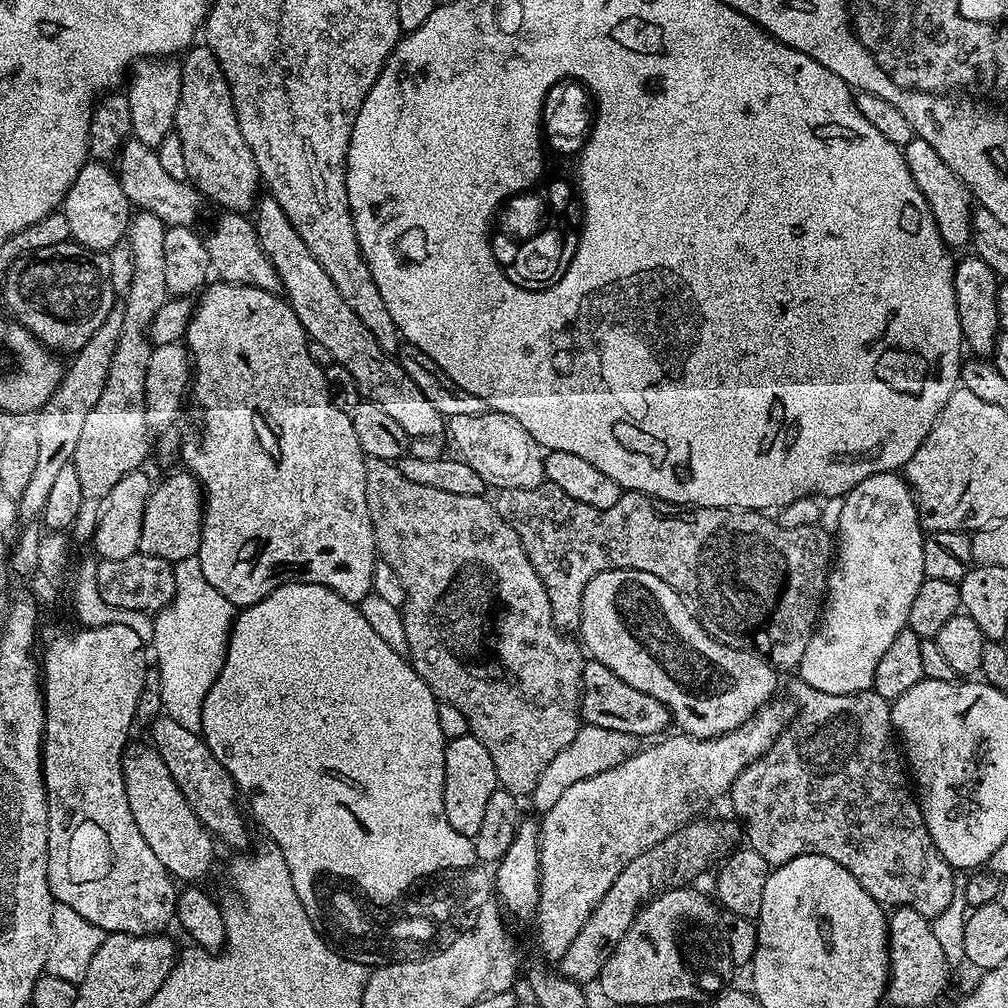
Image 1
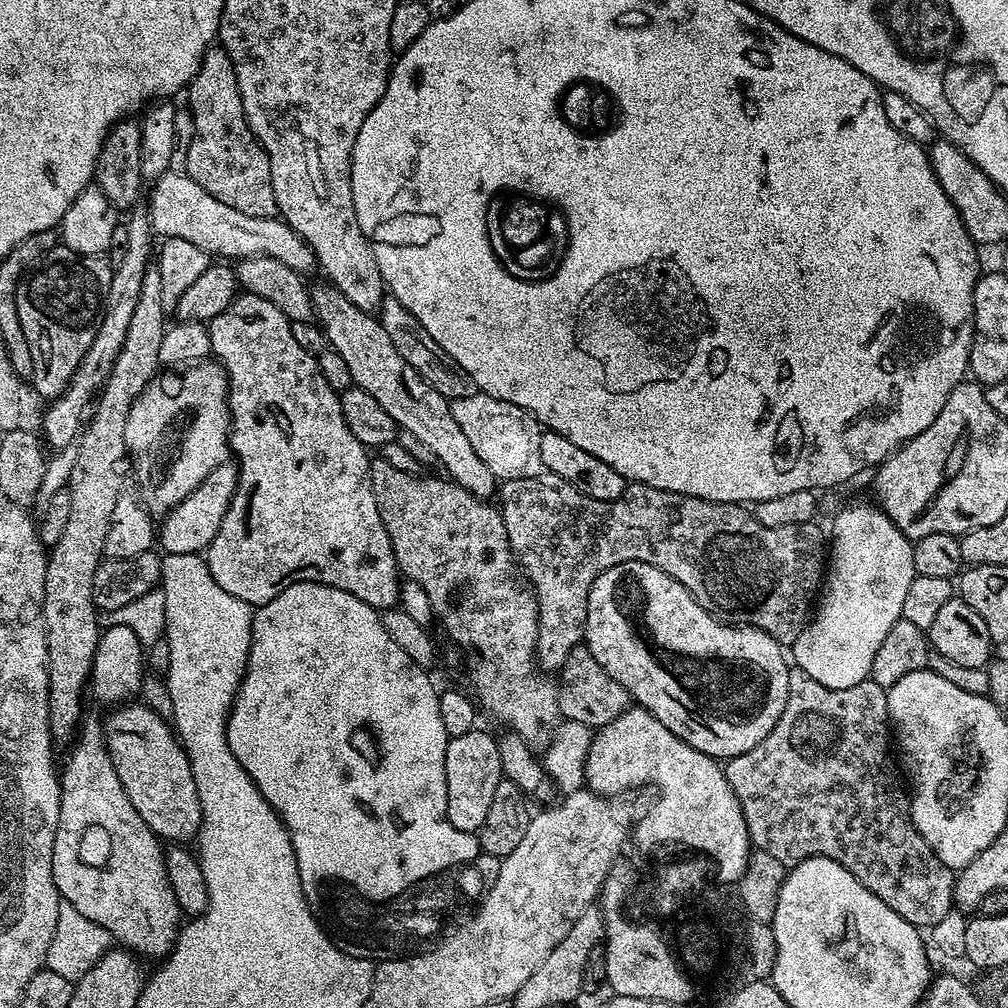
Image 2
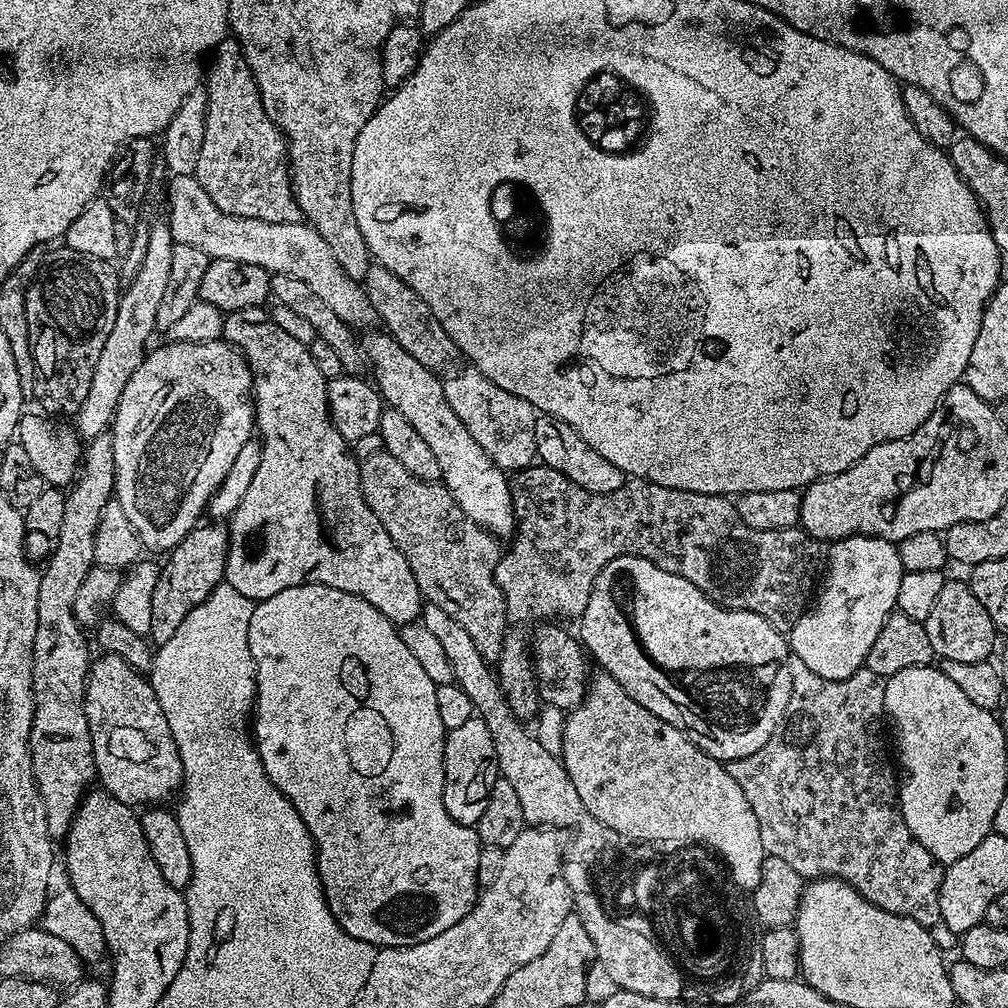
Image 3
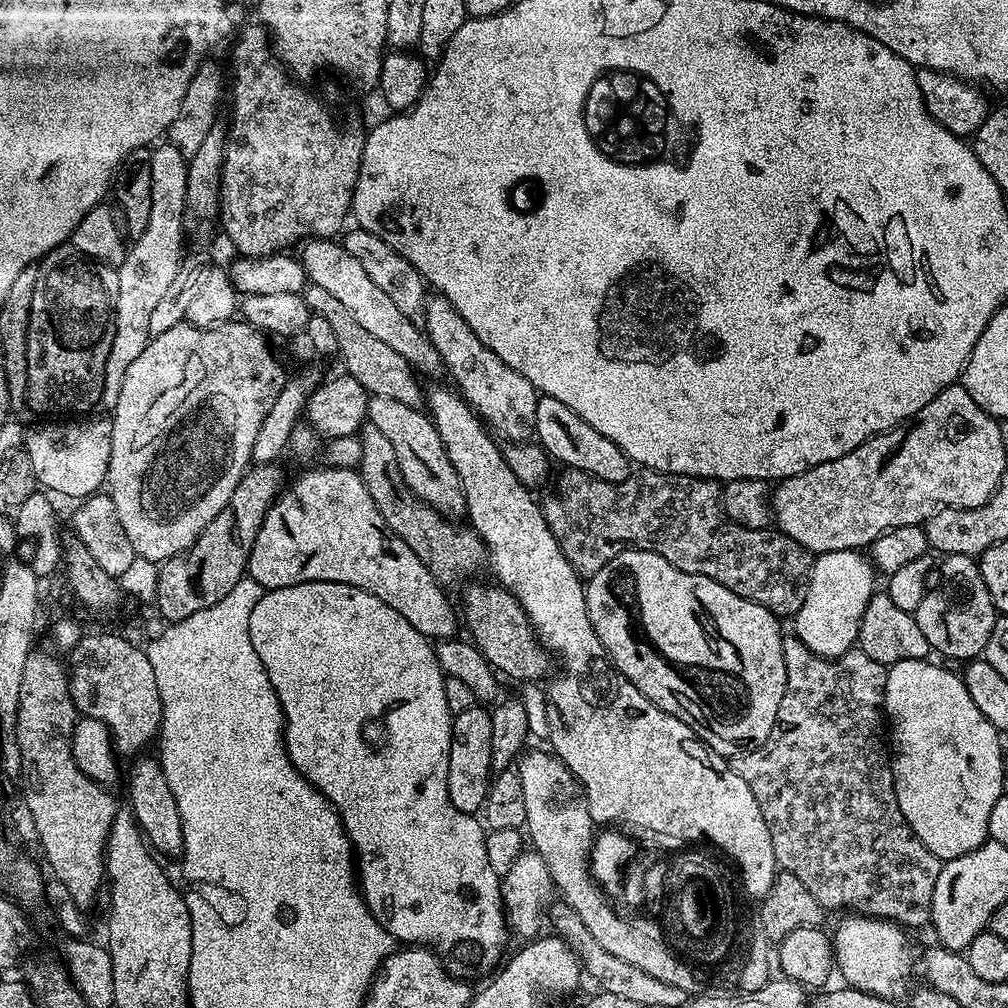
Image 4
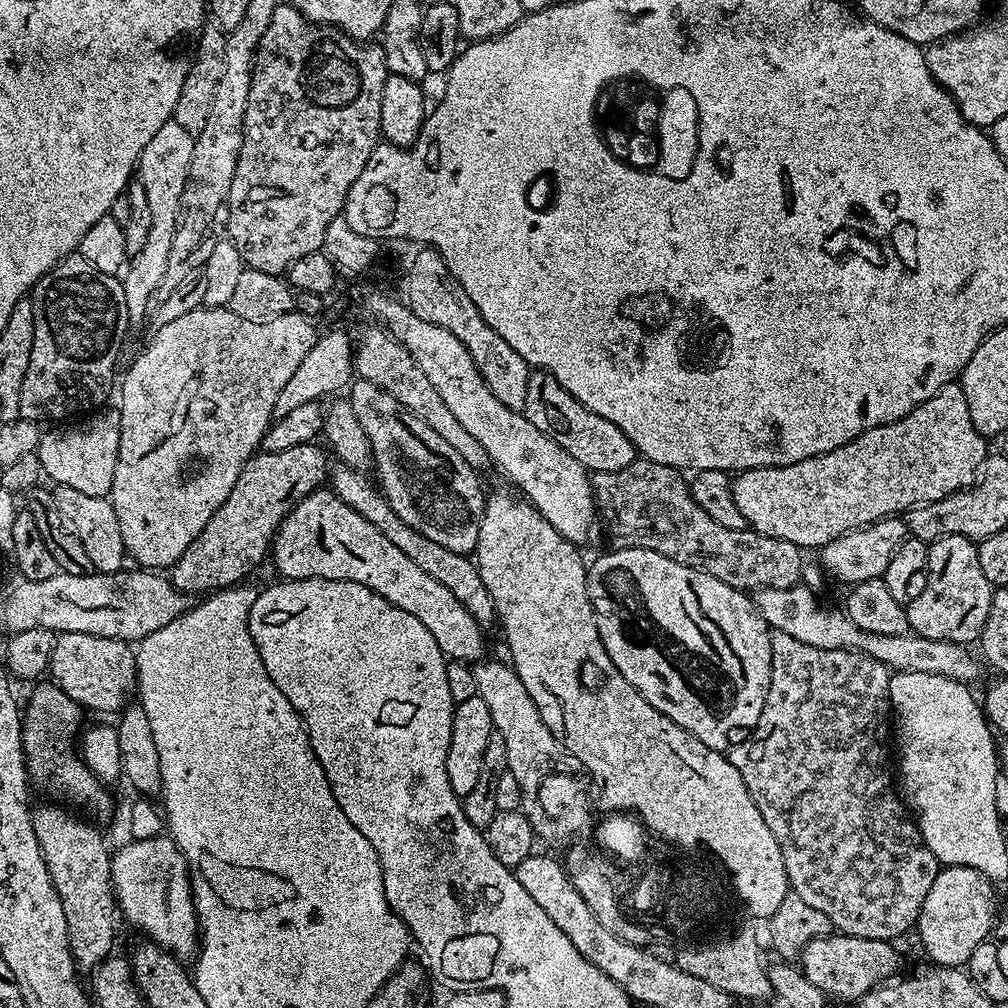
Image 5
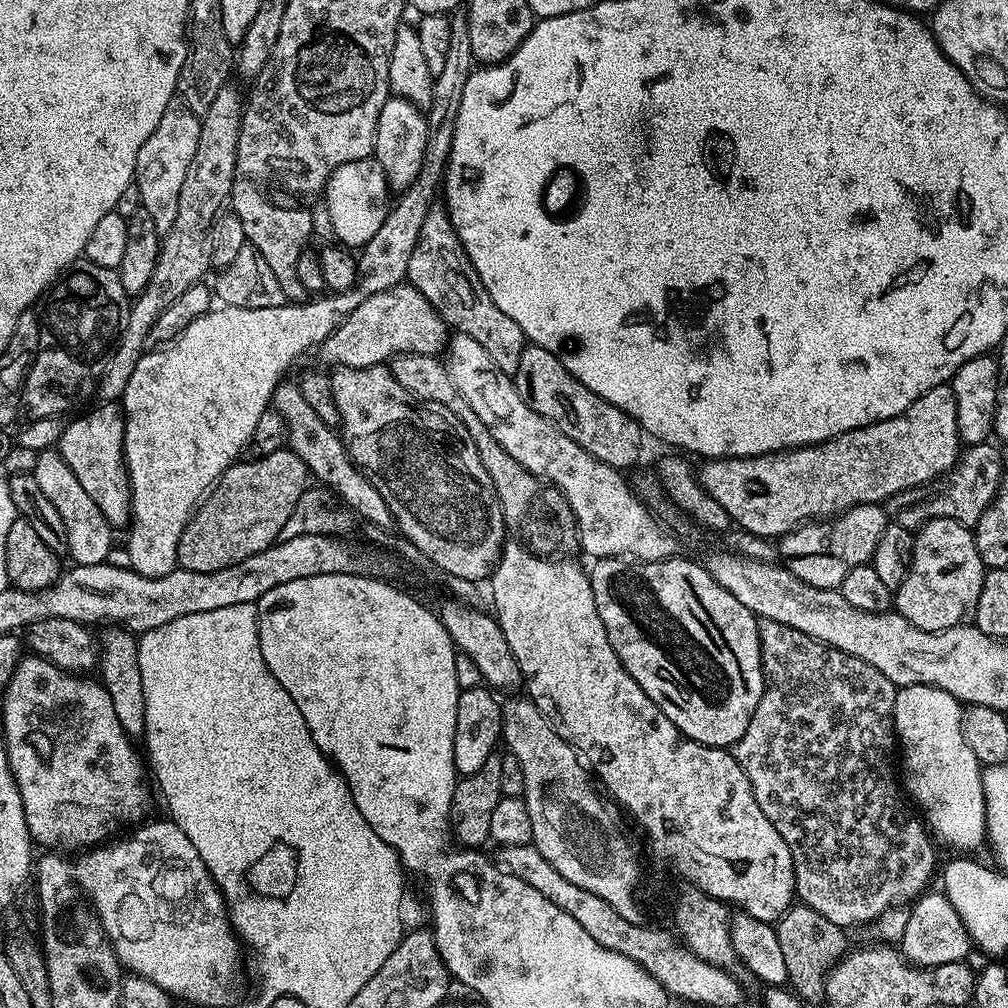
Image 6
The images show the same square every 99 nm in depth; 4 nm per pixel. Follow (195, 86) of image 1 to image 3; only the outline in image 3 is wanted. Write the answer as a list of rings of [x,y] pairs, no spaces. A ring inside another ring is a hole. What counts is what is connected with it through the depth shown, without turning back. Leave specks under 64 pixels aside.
[[[226,38],[217,44],[211,53],[212,65],[206,68],[206,83],[202,92],[207,97],[206,134],[203,135],[202,150],[199,151],[196,181],[210,194],[214,206],[231,216],[258,218],[262,222],[290,222],[299,224],[302,213],[296,193],[292,191],[290,179],[290,161],[288,159],[288,142],[279,126],[268,117],[262,106],[258,86],[254,82],[248,63],[242,59],[240,43],[234,38]]]

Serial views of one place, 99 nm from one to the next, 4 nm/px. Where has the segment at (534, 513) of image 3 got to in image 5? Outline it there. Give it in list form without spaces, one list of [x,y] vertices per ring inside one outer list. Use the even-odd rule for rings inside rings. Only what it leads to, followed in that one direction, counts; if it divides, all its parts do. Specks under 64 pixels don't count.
[[[637,458],[630,466],[626,466],[622,470],[614,470],[613,472],[597,472],[591,477],[592,491],[596,494],[596,507],[599,515],[608,523],[608,528],[614,535],[620,539],[625,545],[634,548],[649,548],[658,554],[662,554],[666,558],[670,558],[674,562],[682,562],[682,566],[690,566],[694,570],[702,570],[706,574],[710,574],[714,578],[718,578],[718,582],[726,582],[726,586],[734,586],[741,590],[759,590],[761,588],[795,588],[801,583],[806,567],[806,561],[802,557],[802,549],[794,546],[794,542],[786,542],[782,538],[770,538],[763,536],[751,530],[739,532],[738,530],[729,530],[728,527],[722,526],[722,522],[714,522],[714,518],[710,518],[710,514],[706,514],[706,510],[702,510],[702,506],[698,506],[698,502],[694,502],[692,497],[692,489],[689,481],[684,480],[685,473],[678,468],[671,468],[665,464],[659,464],[653,460]]]

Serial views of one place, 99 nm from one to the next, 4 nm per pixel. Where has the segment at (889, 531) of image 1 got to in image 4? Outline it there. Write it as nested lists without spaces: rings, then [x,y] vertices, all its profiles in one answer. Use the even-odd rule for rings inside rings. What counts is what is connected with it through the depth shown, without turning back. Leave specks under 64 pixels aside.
[[[834,550],[813,559],[806,598],[794,617],[794,634],[814,654],[835,658],[853,651],[860,638],[862,618],[877,591],[878,573],[863,551]]]

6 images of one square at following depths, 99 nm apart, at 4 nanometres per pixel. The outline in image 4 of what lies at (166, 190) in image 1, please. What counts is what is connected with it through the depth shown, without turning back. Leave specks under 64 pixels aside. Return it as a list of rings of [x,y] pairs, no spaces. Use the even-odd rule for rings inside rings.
[[[313,238],[300,250],[298,259],[304,271],[308,273],[309,281],[322,286],[326,294],[338,298],[338,302],[346,306],[350,318],[354,318],[354,322],[358,322],[358,326],[362,326],[366,334],[374,334],[378,342],[391,346],[397,354],[402,354],[402,358],[406,358],[406,362],[411,364],[417,373],[425,372],[426,375],[432,376],[436,371],[441,371],[440,355],[435,346],[429,342],[427,335],[394,306],[393,301],[377,283],[370,280],[370,275],[366,274],[361,263],[344,248],[343,243],[332,238],[326,240]]]

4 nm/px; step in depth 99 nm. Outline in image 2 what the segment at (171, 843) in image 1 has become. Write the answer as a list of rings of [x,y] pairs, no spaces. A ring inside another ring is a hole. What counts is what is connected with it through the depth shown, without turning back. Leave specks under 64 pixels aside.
[[[125,702],[113,707],[108,716],[108,721],[103,721],[104,745],[108,748],[110,762],[114,762],[114,770],[118,770],[118,782],[126,790],[126,798],[130,798],[130,806],[138,810],[138,818],[150,826],[155,836],[159,836],[164,842],[188,842],[197,839],[200,823],[202,822],[202,810],[198,798],[198,786],[194,782],[192,767],[188,761],[188,755],[169,721],[159,717],[154,710],[143,702]]]

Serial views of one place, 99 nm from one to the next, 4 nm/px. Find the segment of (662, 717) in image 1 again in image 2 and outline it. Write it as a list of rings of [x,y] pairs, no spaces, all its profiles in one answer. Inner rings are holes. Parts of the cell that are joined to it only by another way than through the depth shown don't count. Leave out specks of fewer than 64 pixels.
[[[587,646],[570,650],[563,666],[558,670],[558,699],[563,719],[582,722],[582,726],[593,730],[614,722],[614,718],[621,716],[630,707],[628,691],[614,682],[614,678],[610,678],[602,666],[598,666],[594,654],[590,654]]]

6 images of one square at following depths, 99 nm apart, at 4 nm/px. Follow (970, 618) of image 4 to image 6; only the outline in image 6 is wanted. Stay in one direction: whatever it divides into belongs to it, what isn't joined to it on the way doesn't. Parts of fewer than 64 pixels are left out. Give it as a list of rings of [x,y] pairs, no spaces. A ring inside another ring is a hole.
[[[934,518],[926,521],[915,533],[912,542],[912,565],[900,588],[894,592],[894,608],[906,622],[918,626],[918,630],[946,630],[965,623],[975,613],[978,594],[982,594],[985,574],[984,563],[978,554],[976,537],[967,524],[950,518]]]

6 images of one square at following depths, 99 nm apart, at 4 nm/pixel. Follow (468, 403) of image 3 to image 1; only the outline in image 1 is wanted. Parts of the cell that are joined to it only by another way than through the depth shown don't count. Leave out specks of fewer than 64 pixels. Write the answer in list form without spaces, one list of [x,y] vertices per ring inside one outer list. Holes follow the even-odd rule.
[[[487,410],[480,414],[459,414],[447,417],[446,436],[456,447],[455,455],[482,478],[492,490],[521,488],[530,490],[545,483],[544,457],[540,444],[526,434],[526,426],[510,414]]]

